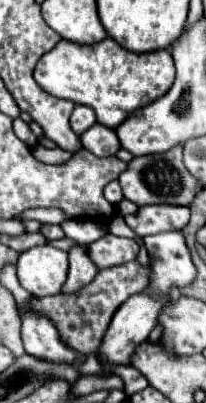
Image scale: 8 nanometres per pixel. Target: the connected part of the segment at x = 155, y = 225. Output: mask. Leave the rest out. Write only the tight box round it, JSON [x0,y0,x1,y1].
[124,204,190,238]

